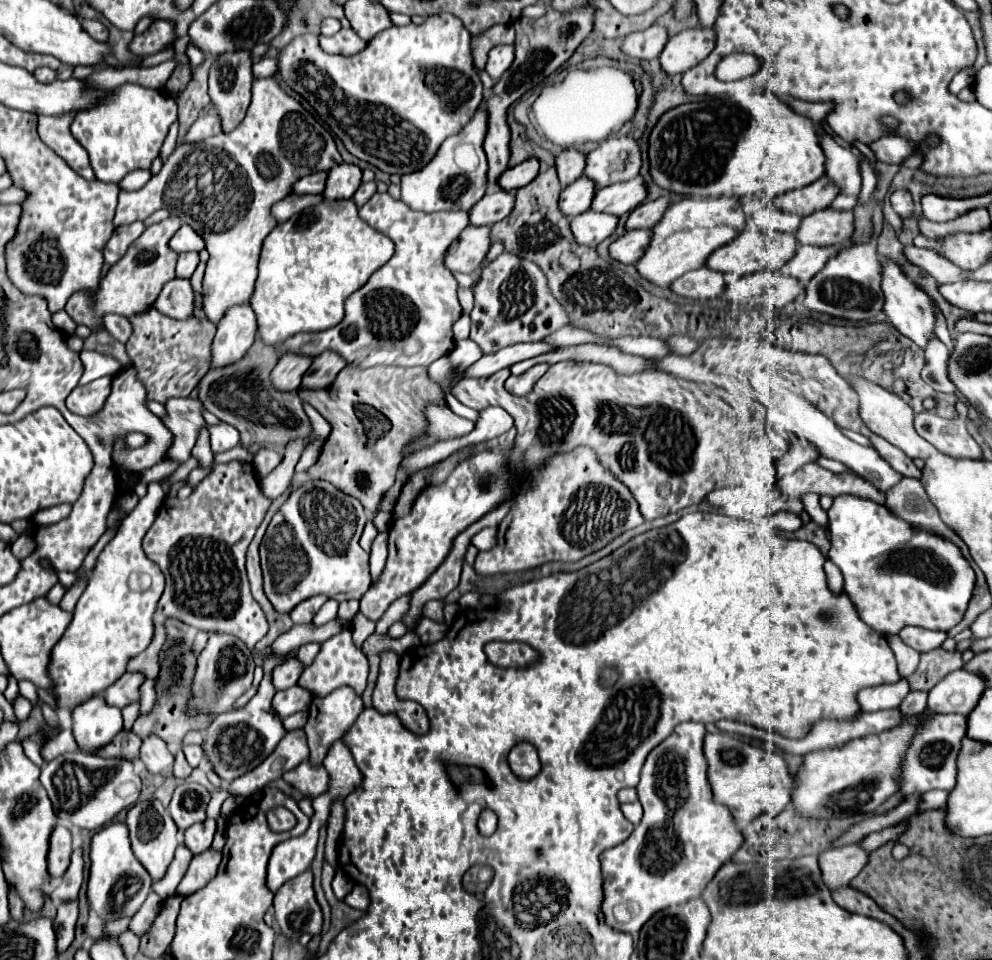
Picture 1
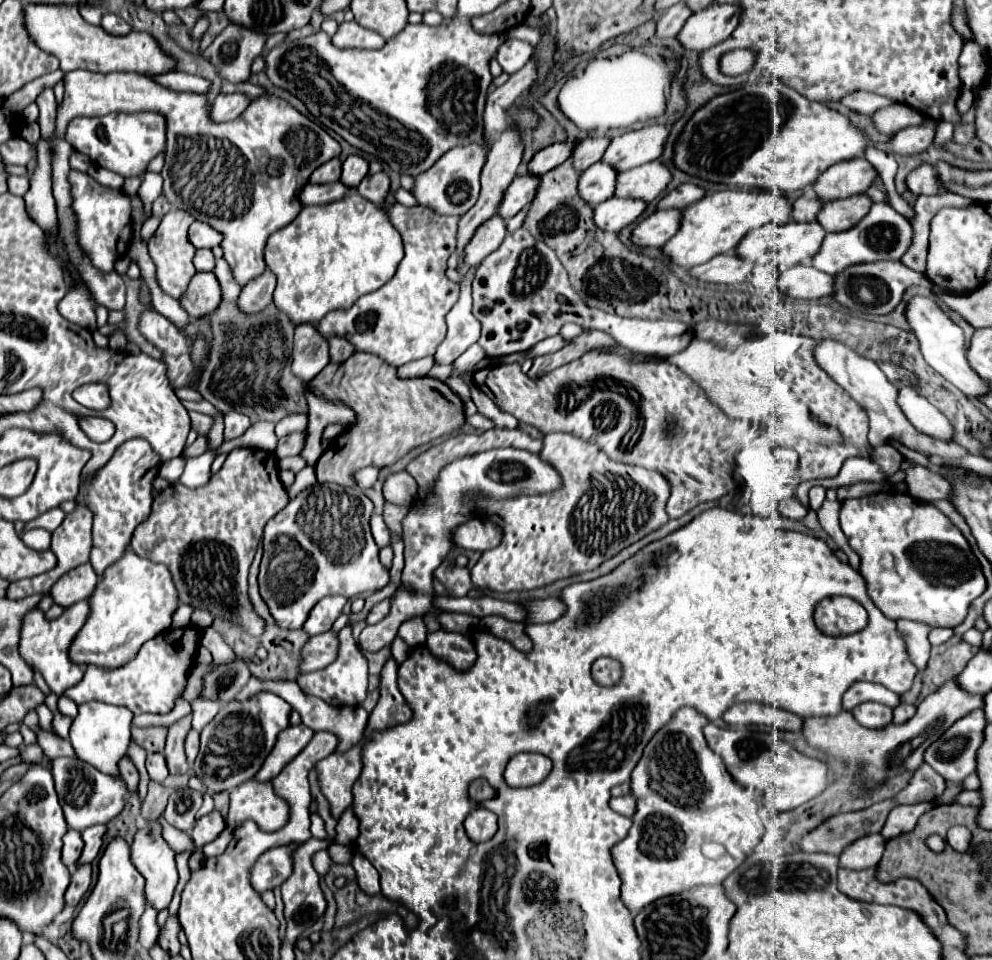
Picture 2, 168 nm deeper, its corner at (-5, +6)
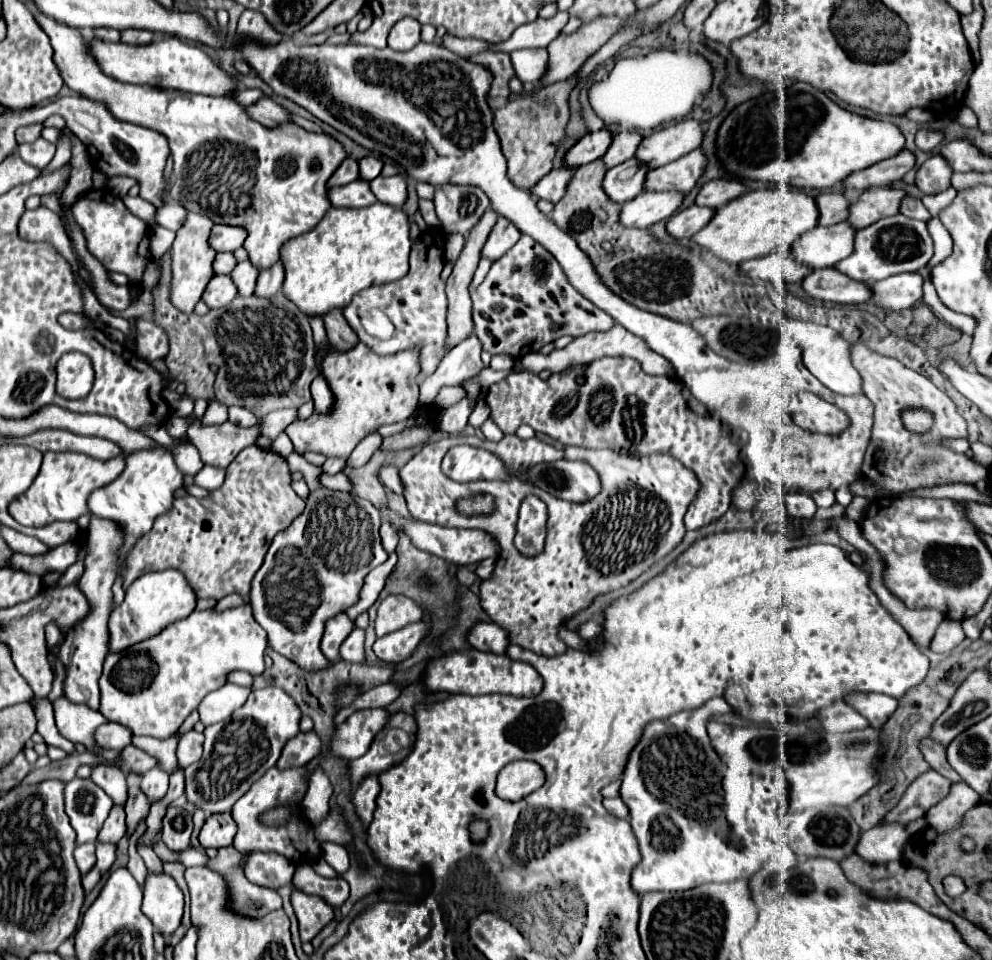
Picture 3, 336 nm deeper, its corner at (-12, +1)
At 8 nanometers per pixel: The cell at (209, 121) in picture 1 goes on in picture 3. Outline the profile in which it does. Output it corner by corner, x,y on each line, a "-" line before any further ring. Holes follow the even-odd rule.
262,97
256,103
244,107
248,117
252,117
254,121
262,123
264,127
276,127
278,123
290,121
288,119
288,111
282,109
278,103
274,103
270,97

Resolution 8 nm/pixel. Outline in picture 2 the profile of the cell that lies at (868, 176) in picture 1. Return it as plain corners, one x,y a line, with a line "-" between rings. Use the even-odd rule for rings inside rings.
887,202
873,204
871,212
851,230
845,232
831,232
825,236
821,250
813,256
811,264
827,272
831,276
839,274
841,270
857,264
857,262
879,262
879,260
901,260
905,250
909,250
909,242
913,242
913,226
907,218
897,214

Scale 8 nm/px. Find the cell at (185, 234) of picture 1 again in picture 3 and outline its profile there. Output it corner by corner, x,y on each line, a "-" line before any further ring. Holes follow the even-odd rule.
214,225
208,245
214,251
236,251
238,247
242,247
246,239
246,231
240,227
230,227
230,225

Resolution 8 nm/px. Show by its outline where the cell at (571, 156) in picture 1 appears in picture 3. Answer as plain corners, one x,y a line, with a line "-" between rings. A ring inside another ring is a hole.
620,131
614,135
608,151
604,153
602,161
604,161
604,167
614,167
614,165
620,165
624,163
626,159
630,159
636,151
636,143
640,143
640,135
634,133
634,131

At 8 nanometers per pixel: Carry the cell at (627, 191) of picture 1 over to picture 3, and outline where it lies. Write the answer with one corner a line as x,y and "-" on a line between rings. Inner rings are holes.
700,149
664,165
650,169
644,179
644,191
680,191
688,193
704,171
706,159

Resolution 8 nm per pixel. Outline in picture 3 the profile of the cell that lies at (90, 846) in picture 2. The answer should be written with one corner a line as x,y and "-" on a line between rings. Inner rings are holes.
114,805
112,815
106,819
106,823
100,829
96,839
100,843
118,843
124,833
126,833
126,813
124,813
124,807
116,807

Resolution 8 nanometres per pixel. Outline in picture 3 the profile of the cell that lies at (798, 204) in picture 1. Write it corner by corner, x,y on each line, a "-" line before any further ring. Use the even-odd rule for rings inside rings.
900,151
896,157
880,161
872,167
856,171
844,179
844,187
850,189
870,189
870,187
888,187
894,181
900,181
914,167
914,155
910,151

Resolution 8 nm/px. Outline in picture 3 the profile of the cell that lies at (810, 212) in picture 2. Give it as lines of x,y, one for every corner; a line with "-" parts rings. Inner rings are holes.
830,191
830,193
820,193
816,197
816,207
818,207
818,223
820,225
832,225
838,221
846,219
848,213
848,199
842,193

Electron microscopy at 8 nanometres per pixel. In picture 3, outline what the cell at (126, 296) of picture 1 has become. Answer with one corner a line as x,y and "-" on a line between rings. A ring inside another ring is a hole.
188,213
184,225
176,231
176,239
170,247
170,259
172,259
172,285
170,285
170,301
176,309
184,313
192,313
194,305
200,301
208,281
212,279
212,261
216,251
208,247
208,235
212,229
212,221
198,213

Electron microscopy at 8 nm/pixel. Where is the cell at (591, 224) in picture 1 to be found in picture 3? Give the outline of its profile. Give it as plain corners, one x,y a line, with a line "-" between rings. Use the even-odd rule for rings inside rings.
640,193
636,199
626,201
620,207
620,223
624,227
646,229
658,221
668,219
682,203
684,193

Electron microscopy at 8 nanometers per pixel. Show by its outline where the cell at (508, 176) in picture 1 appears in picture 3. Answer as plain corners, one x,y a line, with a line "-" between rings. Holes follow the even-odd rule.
606,129
584,135
576,145
572,145
566,151
564,165
566,167
580,167
580,165
586,165
586,163
600,159
604,155
604,151
608,149
610,139
612,139
612,135

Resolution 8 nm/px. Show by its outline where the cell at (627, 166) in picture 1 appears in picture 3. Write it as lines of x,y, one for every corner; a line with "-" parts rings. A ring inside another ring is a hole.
684,119
646,135
636,147
634,159
648,169
656,169
700,147
700,141
702,141
700,121

